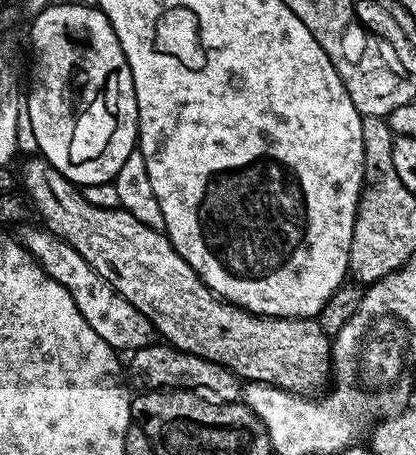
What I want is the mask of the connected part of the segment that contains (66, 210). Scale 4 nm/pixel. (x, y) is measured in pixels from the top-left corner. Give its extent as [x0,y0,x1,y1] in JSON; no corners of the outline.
[20,155,332,395]

